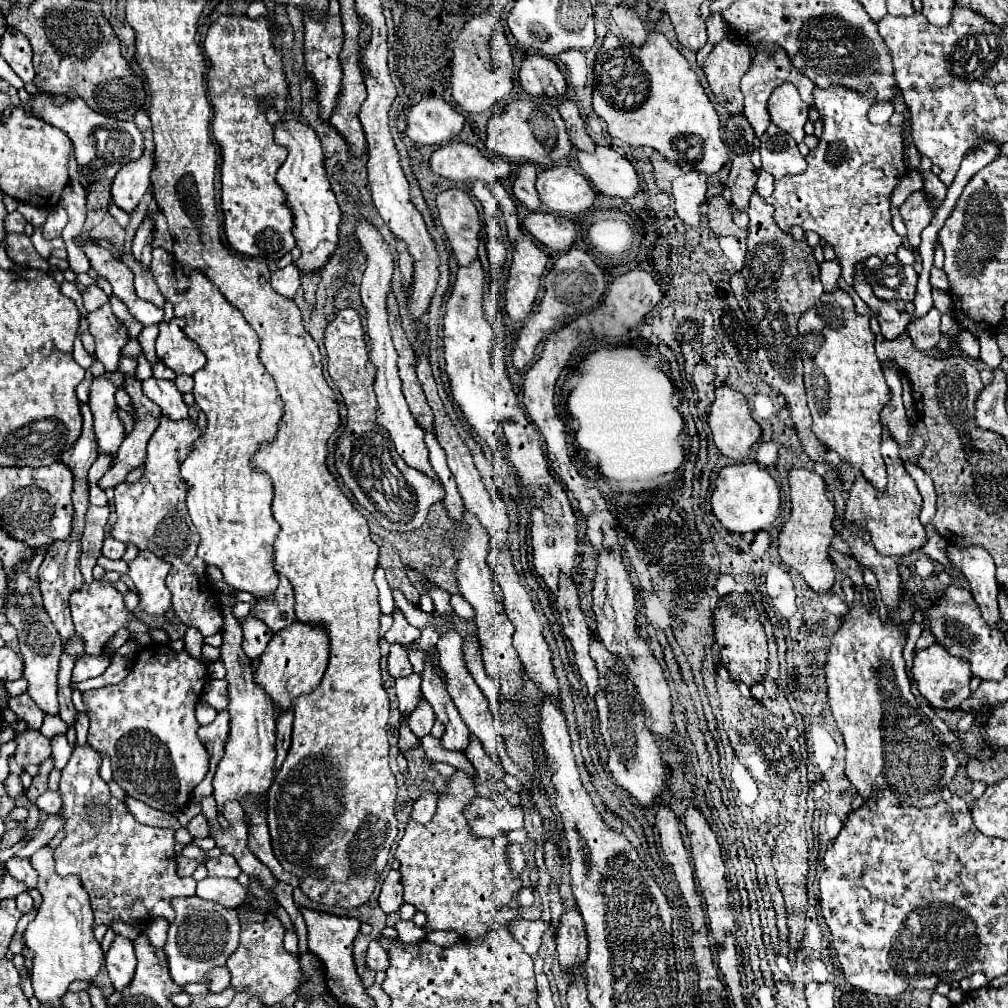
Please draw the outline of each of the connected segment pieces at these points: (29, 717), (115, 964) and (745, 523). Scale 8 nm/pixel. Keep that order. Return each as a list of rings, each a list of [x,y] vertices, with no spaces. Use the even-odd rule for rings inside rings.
[[[22,693],[22,695],[16,695],[12,699],[8,699],[8,707],[18,715],[22,717],[24,721],[28,721],[30,729],[40,729],[42,725],[42,719],[44,719],[44,713],[38,709],[38,705],[30,699],[28,693]]]
[[[116,935],[114,943],[106,953],[106,969],[110,973],[114,989],[124,989],[130,983],[136,969],[136,957],[130,939]]]
[[[740,463],[720,469],[710,503],[714,515],[728,531],[738,535],[758,533],[762,529],[768,529],[778,519],[780,489],[766,469],[760,469],[756,463]]]

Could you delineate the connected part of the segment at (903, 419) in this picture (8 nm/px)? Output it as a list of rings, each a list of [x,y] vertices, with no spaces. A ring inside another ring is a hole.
[[[884,363],[884,377],[888,381],[890,387],[890,401],[884,405],[882,409],[882,425],[884,429],[890,431],[892,439],[904,447],[910,445],[910,421],[904,409],[904,401],[902,401],[902,383],[900,383],[900,375],[898,375],[898,367],[894,363]]]

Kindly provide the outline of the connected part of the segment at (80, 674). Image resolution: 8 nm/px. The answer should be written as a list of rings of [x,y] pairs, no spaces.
[[[102,653],[102,655],[84,655],[82,659],[78,659],[78,663],[74,667],[72,683],[86,681],[86,679],[102,675],[108,669],[108,665],[110,665],[110,657],[106,653]]]

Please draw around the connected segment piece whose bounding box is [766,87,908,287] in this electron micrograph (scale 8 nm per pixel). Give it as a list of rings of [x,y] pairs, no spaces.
[[[816,87],[816,89],[814,89],[814,107],[820,111],[820,117],[824,119],[824,131],[822,131],[822,135],[820,135],[820,143],[818,143],[816,149],[812,149],[812,151],[806,155],[808,169],[806,169],[804,173],[800,173],[800,175],[784,175],[784,177],[776,179],[776,183],[774,183],[774,185],[776,185],[774,193],[772,193],[770,197],[766,197],[766,201],[768,201],[770,205],[774,205],[774,209],[776,209],[774,219],[776,219],[778,227],[780,227],[782,231],[790,231],[794,225],[798,225],[798,227],[802,227],[804,231],[814,231],[814,233],[818,233],[828,245],[834,247],[834,251],[836,251],[836,255],[838,255],[838,259],[840,259],[840,265],[842,265],[842,277],[844,277],[844,281],[846,281],[850,287],[854,285],[854,267],[858,261],[864,261],[866,257],[872,257],[872,253],[884,253],[884,259],[886,259],[886,255],[896,253],[898,247],[902,245],[902,239],[900,239],[900,237],[896,235],[896,231],[892,229],[890,197],[892,197],[892,191],[896,189],[898,181],[908,173],[908,167],[906,167],[906,163],[904,163],[904,141],[902,141],[902,131],[900,131],[898,127],[890,127],[890,125],[872,125],[872,123],[868,121],[866,113],[868,113],[868,109],[875,104],[875,100],[876,91],[872,91],[872,89],[870,89],[868,93],[856,93],[856,91],[850,91],[850,89],[846,89],[846,87],[828,87],[828,89]]]

